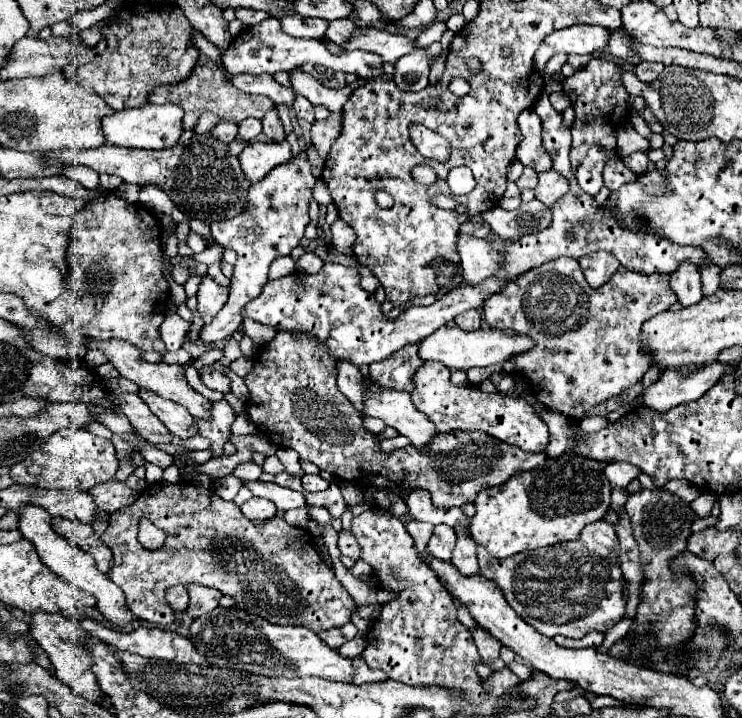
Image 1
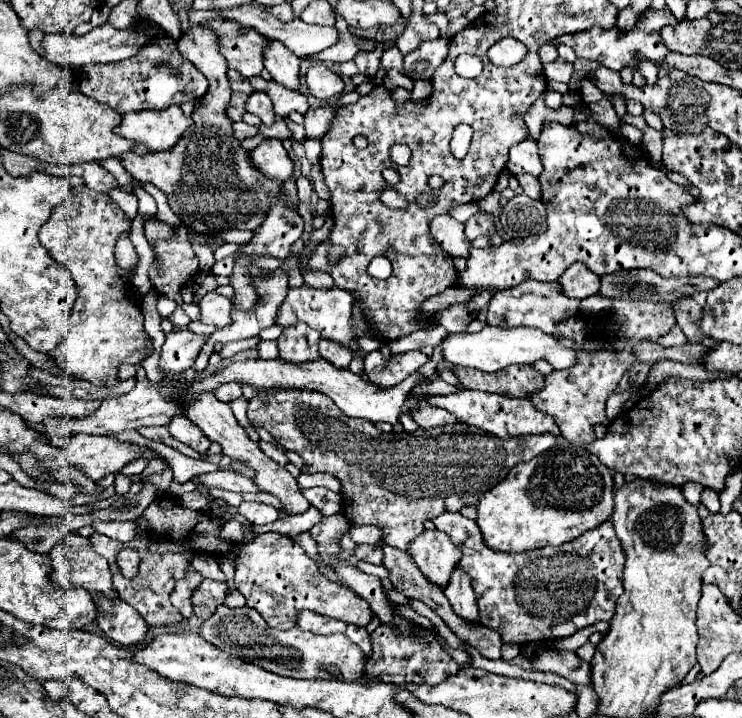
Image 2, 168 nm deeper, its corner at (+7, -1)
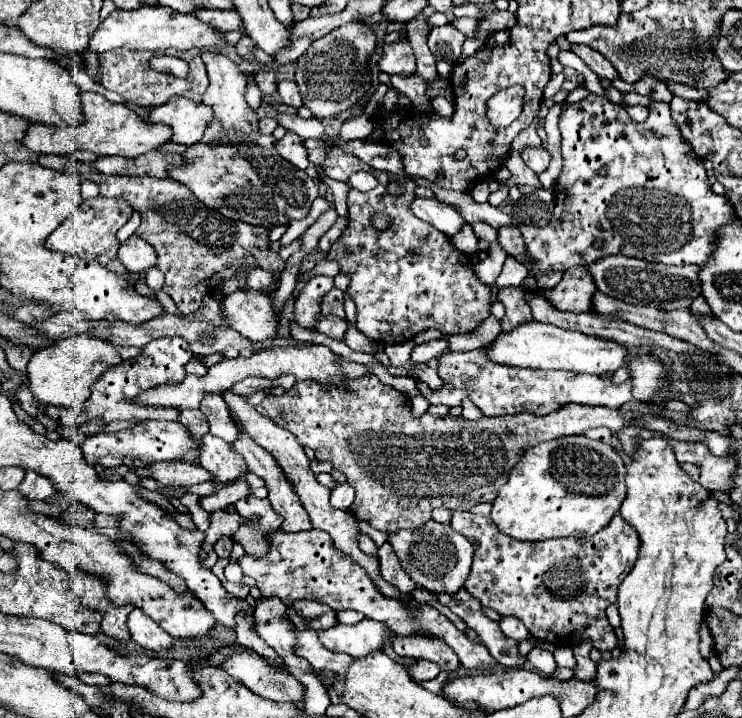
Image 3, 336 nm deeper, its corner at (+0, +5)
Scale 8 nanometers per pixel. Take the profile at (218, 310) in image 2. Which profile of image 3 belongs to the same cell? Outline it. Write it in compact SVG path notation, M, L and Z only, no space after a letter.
M235 291L223 297L221 313L235 331L251 341L269 339L277 331L279 315L271 309L271 297L251 291Z

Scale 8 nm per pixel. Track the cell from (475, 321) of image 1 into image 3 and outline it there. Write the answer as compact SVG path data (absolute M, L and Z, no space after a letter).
M508 255L500 275L496 279L499 288L517 287L522 284L529 275L527 268L517 261L513 256Z

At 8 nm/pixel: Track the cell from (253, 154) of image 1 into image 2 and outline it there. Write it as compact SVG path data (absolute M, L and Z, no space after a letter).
M266 139L250 155L252 155L252 163L256 163L256 167L264 171L264 175L272 175L274 179L286 181L294 173L294 163L288 157L280 139Z

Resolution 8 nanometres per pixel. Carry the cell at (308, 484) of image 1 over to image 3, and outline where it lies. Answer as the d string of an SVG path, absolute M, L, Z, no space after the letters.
M337 483L331 491L331 505L337 509L349 509L355 499L355 489L347 483Z

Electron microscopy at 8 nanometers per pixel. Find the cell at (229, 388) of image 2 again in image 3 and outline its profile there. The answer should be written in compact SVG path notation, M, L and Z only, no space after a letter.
M249 377L249 379L243 379L243 381L235 383L235 387L231 387L229 391L247 397L247 395L253 395L253 393L263 391L263 389L267 389L267 387L271 387L271 381L267 381L267 379L259 379L259 377Z

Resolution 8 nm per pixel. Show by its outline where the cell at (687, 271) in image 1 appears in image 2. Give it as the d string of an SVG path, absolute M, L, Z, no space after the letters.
M680 299L680 303L674 305L674 315L676 321L680 325L680 329L684 331L688 343L700 343L708 349L714 349L718 345L716 339L712 339L710 335L706 335L700 329L700 319L702 319L702 307L694 301L694 299Z

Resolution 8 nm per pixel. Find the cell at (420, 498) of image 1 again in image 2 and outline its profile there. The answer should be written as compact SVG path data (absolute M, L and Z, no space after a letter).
M460 513L438 515L434 525L438 531L444 531L454 545L460 545L464 553L460 567L472 579L480 607L480 623L498 631L504 643L528 645L544 639L562 639L582 627L612 619L616 599L622 591L626 557L610 521L604 521L596 531L588 531L572 543L524 553L490 549L484 543L476 521L466 519Z

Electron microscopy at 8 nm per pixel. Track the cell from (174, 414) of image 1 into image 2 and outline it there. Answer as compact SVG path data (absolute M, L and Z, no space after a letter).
M178 415L176 419L172 419L172 423L168 425L170 433L174 439L190 445L194 451L198 451L200 455L206 455L210 449L210 439L204 439L204 433L184 415Z

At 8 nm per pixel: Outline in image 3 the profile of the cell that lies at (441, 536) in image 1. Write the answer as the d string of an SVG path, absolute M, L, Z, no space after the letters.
M427 521L423 527L415 531L395 531L389 533L389 543L393 545L401 567L405 573L423 589L431 593L457 593L471 571L473 561L473 545L459 533L451 529L451 525L443 525L437 521Z

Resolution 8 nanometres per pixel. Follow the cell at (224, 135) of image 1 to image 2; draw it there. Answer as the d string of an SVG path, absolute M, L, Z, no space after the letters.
M240 121L240 123L234 123L232 125L234 127L234 135L236 135L236 139L248 139L248 137L254 137L254 135L258 135L258 127L254 127L254 125L246 125L244 121Z

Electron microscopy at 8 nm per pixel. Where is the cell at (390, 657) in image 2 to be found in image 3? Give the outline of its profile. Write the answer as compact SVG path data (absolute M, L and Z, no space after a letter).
M413 661L411 665L407 665L407 673L413 681L421 683L421 681L431 681L439 675L439 665L435 665L433 661Z

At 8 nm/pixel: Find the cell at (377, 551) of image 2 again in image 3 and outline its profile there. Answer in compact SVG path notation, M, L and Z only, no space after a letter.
M383 543L377 551L377 557L381 561L381 575L385 577L387 583L395 585L403 593L411 593L415 589L415 583L407 577L403 567L399 565L399 559L395 557L395 551L391 549L389 543Z

